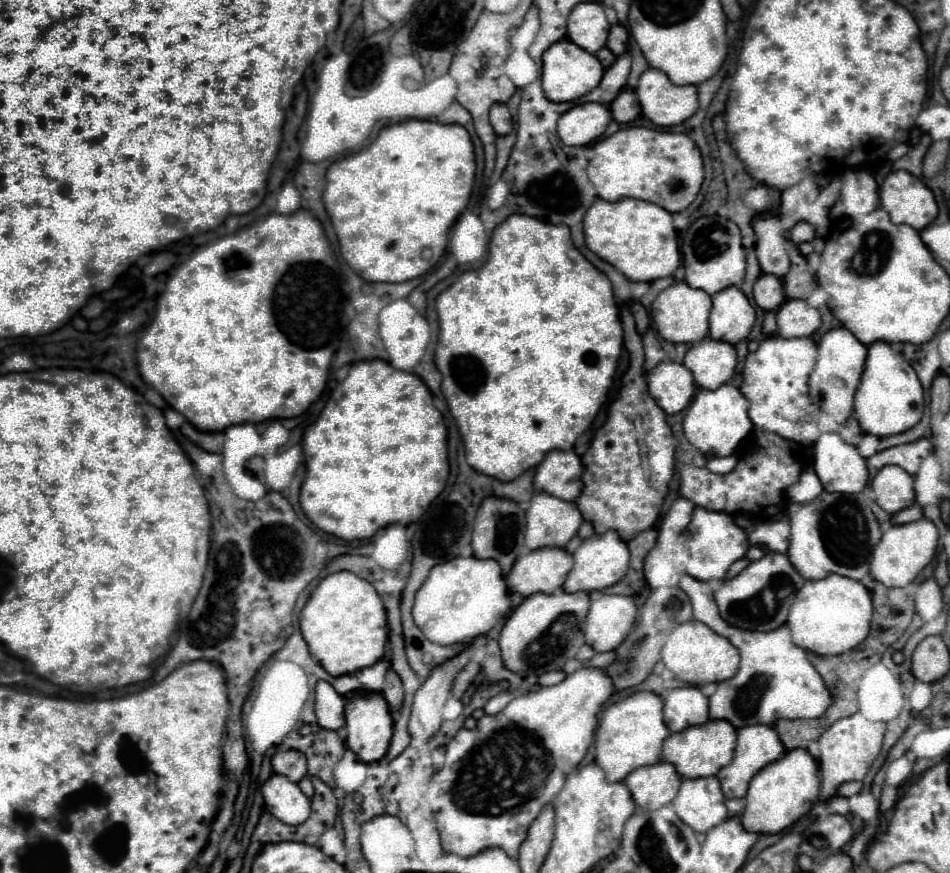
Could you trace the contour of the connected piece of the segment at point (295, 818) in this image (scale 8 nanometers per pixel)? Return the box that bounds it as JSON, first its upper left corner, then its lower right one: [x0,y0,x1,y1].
[261,774,309,824]

